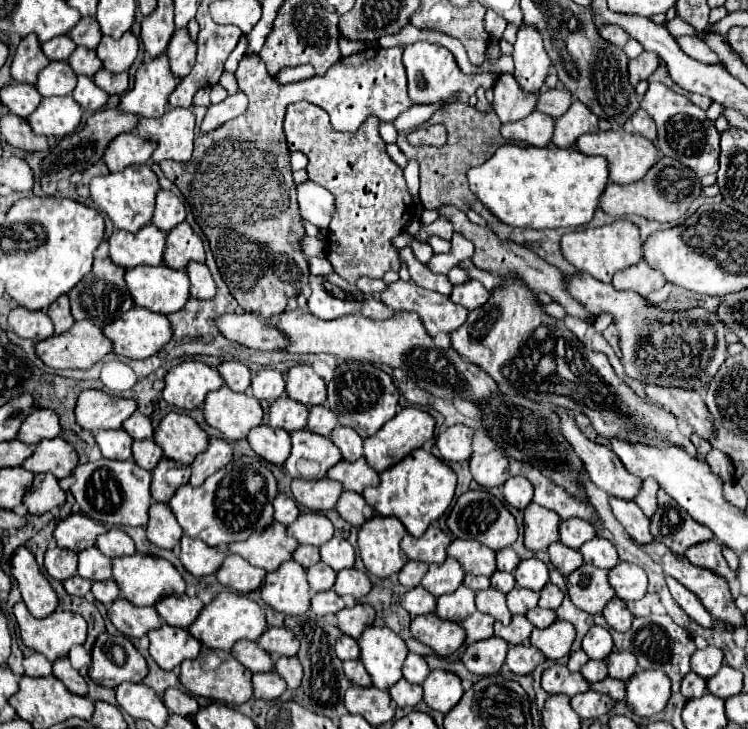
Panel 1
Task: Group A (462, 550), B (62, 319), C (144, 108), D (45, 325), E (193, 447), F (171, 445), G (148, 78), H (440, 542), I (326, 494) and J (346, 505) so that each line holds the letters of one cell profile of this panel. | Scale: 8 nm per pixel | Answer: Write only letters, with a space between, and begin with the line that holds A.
A
B
C G
D
E F
H
I
J

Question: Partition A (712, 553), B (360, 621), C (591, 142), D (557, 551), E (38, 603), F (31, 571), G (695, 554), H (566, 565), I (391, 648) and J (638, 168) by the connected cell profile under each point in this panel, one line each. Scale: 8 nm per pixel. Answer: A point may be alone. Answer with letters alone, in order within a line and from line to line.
A G
B
C J
D H
E F
I

